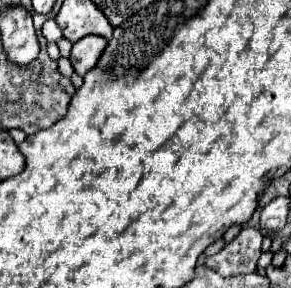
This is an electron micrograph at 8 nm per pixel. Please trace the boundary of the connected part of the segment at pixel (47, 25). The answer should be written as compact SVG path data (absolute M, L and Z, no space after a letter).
M46 19L44 21L42 35L46 37L46 41L58 41L58 39L62 39L62 31L58 29L58 25L56 25L54 19Z

